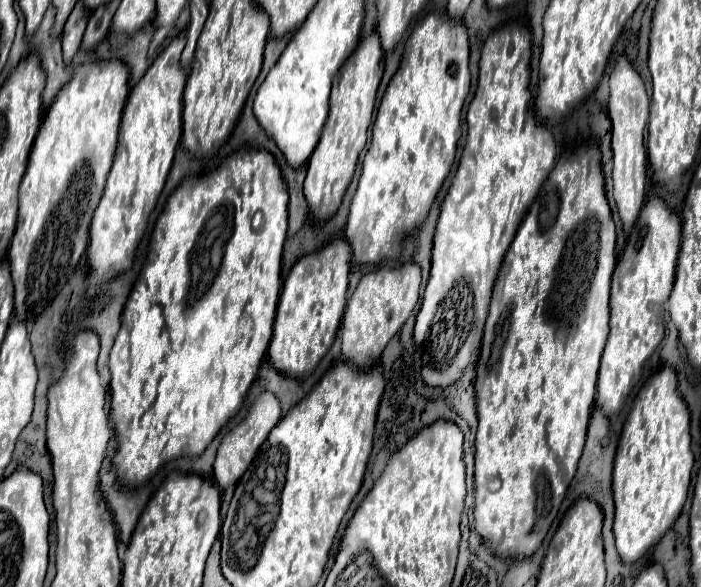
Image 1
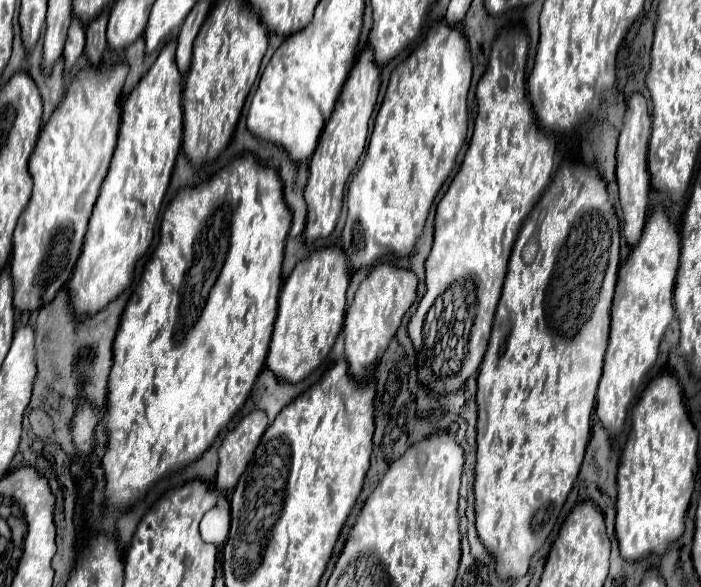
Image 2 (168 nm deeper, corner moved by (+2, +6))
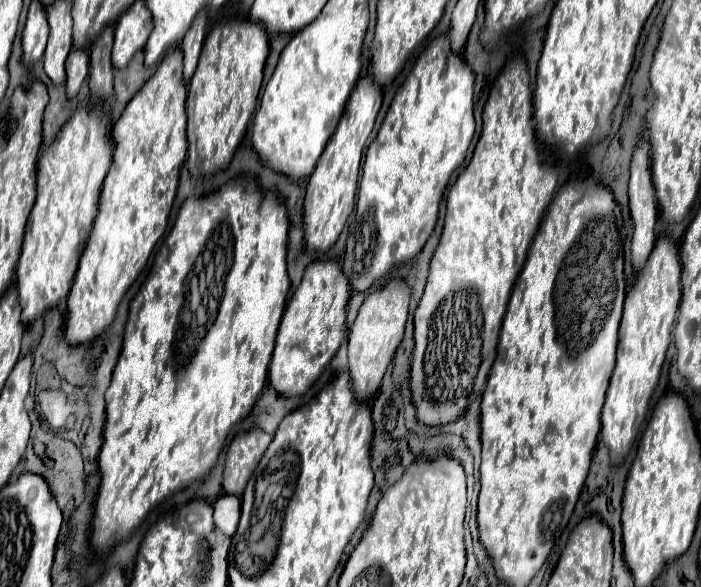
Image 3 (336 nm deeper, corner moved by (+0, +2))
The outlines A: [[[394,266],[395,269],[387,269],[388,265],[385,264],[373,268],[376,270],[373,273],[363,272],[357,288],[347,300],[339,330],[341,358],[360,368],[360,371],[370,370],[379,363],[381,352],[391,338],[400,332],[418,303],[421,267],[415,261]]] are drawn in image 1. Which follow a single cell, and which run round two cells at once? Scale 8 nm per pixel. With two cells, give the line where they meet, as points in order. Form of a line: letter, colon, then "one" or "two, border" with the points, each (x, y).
A: one

